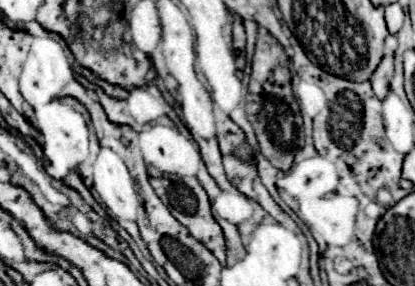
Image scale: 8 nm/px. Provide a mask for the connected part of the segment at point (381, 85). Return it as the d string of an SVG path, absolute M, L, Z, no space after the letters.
M387 54L387 56L381 60L381 64L379 64L379 68L375 70L375 74L371 76L371 80L369 80L373 92L375 92L375 96L377 96L379 100L383 100L383 98L387 96L391 78L393 78L393 56Z

